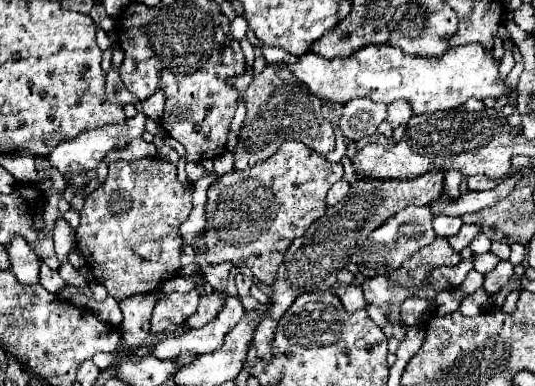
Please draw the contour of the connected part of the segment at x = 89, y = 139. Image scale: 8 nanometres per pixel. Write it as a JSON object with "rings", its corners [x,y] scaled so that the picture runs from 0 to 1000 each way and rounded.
{"rings":[[[256,290],[249,306],[237,306],[234,321],[189,326],[189,332],[181,332],[181,337],[155,342],[155,347],[148,347],[144,358],[136,358],[136,363],[129,363],[129,368],[114,368],[114,373],[99,389],[99,399],[92,404],[92,415],[95,415],[95,425],[114,446],[114,456],[125,466],[125,461],[129,461],[125,446],[129,446],[129,425],[133,425],[133,420],[148,420],[151,435],[155,435],[159,446],[166,446],[166,440],[174,440],[174,435],[185,430],[185,420],[196,409],[200,394],[234,383],[249,358],[260,358],[267,342],[271,342],[271,295],[267,295],[267,290]]]}

